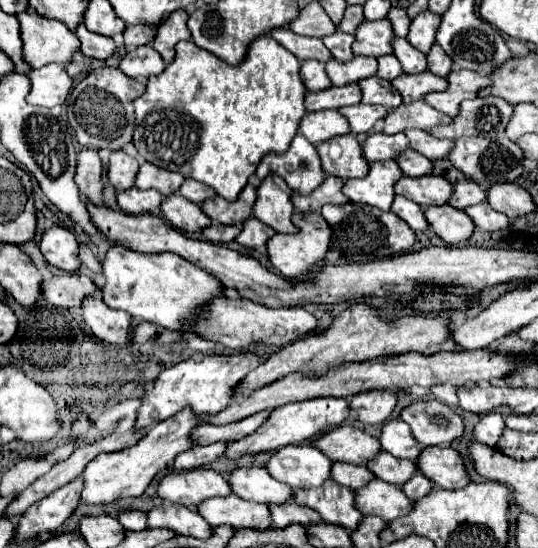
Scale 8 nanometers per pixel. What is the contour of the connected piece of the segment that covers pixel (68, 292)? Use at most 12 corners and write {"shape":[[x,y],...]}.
{"shape":[[59,275],[43,281],[51,307],[81,307],[97,291],[85,275]]}

